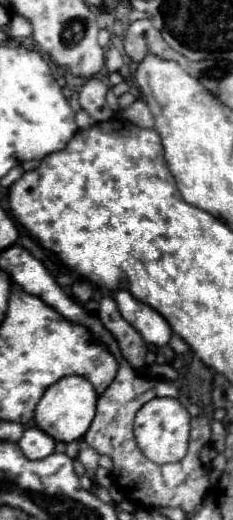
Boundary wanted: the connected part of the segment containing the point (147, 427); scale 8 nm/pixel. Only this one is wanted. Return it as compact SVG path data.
M153 398L149 400L135 416L135 438L141 448L141 452L157 462L179 462L187 454L187 442L189 442L189 414L175 398Z

